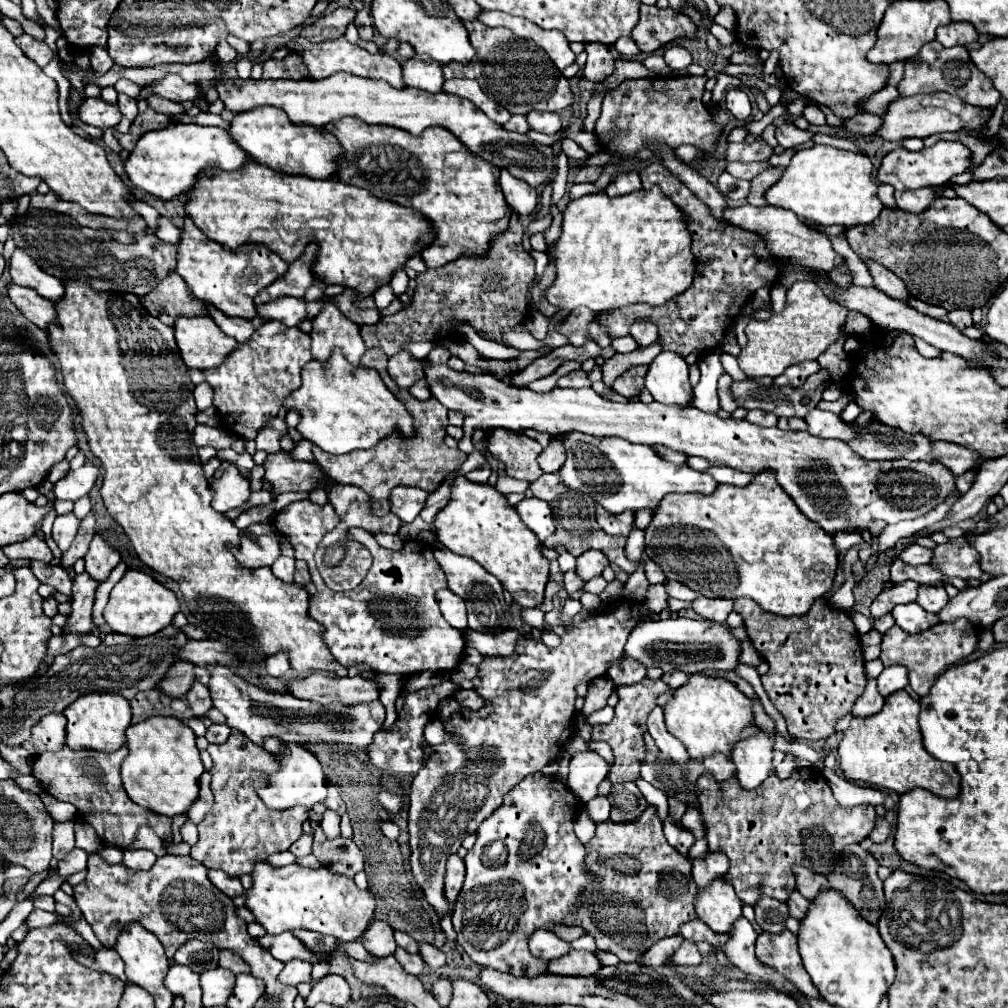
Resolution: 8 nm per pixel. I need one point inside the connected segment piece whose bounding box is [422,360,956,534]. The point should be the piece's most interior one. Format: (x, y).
(832, 485)

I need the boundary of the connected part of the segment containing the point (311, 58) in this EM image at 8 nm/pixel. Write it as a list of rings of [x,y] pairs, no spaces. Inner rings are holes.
[[[294,36],[288,46],[302,54],[304,58],[304,64],[308,66],[308,72],[314,80],[320,80],[320,78],[328,78],[336,72],[346,72],[346,74],[354,74],[354,76],[362,76],[362,78],[374,78],[374,80],[386,80],[390,82],[394,88],[406,88],[404,80],[402,80],[402,66],[396,58],[384,54],[384,52],[378,52],[378,54],[370,54],[366,50],[362,50],[360,46],[354,46],[350,44],[344,36],[338,38],[338,40],[326,40],[326,42],[320,42],[320,44],[312,44],[308,42],[306,38],[302,36]]]

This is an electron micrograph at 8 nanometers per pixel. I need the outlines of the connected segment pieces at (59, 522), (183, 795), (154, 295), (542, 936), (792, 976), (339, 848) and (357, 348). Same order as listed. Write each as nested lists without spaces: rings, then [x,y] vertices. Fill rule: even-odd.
[[[74,512],[56,516],[54,528],[52,528],[52,538],[56,540],[56,544],[60,546],[62,552],[66,552],[70,548],[74,536],[78,532],[78,524],[80,524],[80,520],[74,516]]]
[[[152,716],[144,722],[132,724],[126,730],[126,748],[128,748],[128,756],[122,764],[122,782],[130,800],[146,810],[164,816],[176,816],[186,812],[194,802],[194,798],[198,798],[198,778],[204,772],[200,752],[196,748],[194,732],[174,716]]]
[[[170,272],[170,276],[166,276],[154,288],[154,292],[148,292],[140,300],[142,300],[142,306],[166,326],[172,326],[176,316],[208,314],[204,304],[190,294],[186,282],[176,272]]]
[[[538,928],[532,932],[530,940],[528,940],[528,948],[536,958],[542,960],[554,960],[558,956],[564,956],[570,950],[570,944],[560,940],[556,934],[552,934],[550,930]]]
[[[784,930],[780,934],[762,932],[756,940],[756,956],[764,964],[776,968],[782,976],[786,976],[804,996],[818,996],[808,972],[802,966],[802,958],[798,956],[796,934],[792,934],[790,930]]]
[[[318,826],[314,830],[314,844],[312,844],[312,854],[320,860],[322,866],[332,868],[334,872],[340,872],[344,876],[354,878],[356,872],[364,870],[364,854],[362,850],[356,846],[354,840],[348,838],[326,838],[322,828]]]
[[[326,302],[318,316],[312,320],[312,358],[326,362],[332,348],[340,346],[348,362],[360,364],[362,354],[366,352],[364,340],[360,336],[360,326],[348,320],[334,304]]]

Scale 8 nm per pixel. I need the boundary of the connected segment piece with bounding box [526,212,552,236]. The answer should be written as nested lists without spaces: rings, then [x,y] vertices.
[[[548,212],[544,218],[538,218],[538,220],[532,220],[530,224],[528,224],[528,236],[534,236],[534,234],[538,234],[538,232],[544,232],[546,228],[550,228],[550,224],[552,224],[552,214]]]

